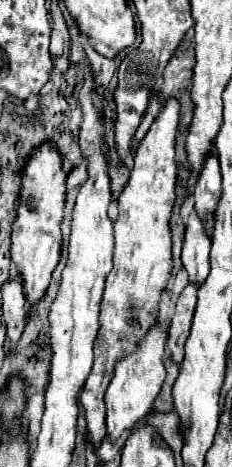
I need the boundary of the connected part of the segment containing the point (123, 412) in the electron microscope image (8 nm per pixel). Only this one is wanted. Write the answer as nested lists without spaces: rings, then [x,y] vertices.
[[[156,323],[152,327],[152,331],[142,339],[138,351],[128,355],[126,359],[118,361],[114,379],[110,381],[106,395],[104,395],[110,441],[120,439],[122,433],[132,429],[132,425],[136,425],[140,419],[144,419],[150,413],[152,403],[158,397],[162,383],[166,379],[166,369],[164,369],[164,361],[162,361],[164,353],[166,353],[166,331]]]

